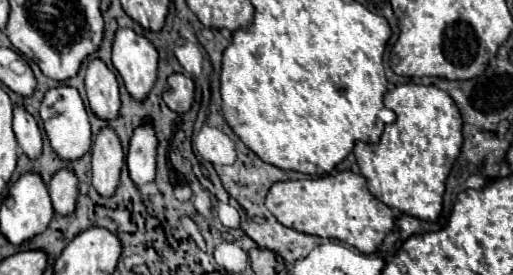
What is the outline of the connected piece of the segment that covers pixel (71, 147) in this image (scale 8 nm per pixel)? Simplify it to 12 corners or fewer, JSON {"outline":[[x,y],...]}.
{"outline":[[74,87],[44,95],[40,117],[54,153],[78,161],[92,145]]}

